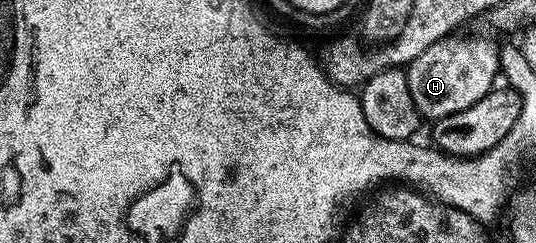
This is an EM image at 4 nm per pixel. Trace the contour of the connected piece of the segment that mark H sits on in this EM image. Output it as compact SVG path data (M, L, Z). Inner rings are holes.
M452 34L433 42L425 54L417 54L417 58L406 65L409 94L424 121L434 122L449 114L457 114L457 110L469 110L473 102L481 102L481 98L496 87L495 75L498 77L501 72L500 45L483 36L459 35Z

